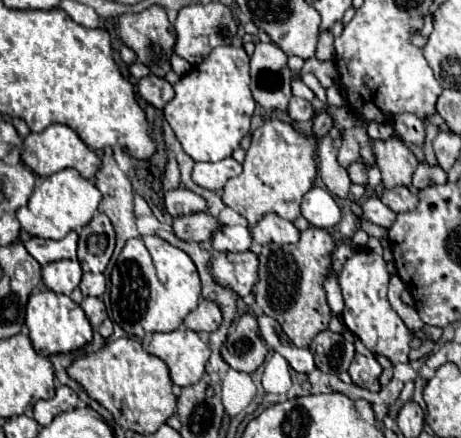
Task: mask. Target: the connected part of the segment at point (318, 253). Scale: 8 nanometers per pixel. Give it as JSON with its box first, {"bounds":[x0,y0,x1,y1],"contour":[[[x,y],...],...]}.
{"bounds":[254,227,334,347],"contour":[[[310,227],[300,235],[296,245],[270,245],[268,247],[268,261],[266,261],[266,245],[258,255],[258,285],[254,287],[256,305],[264,311],[264,315],[274,317],[286,335],[292,339],[296,347],[308,347],[310,341],[324,329],[328,329],[332,311],[326,303],[324,293],[324,279],[332,267],[332,253],[334,241],[326,229]]]}

